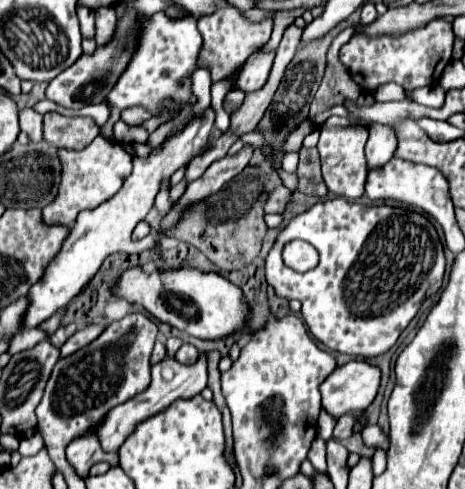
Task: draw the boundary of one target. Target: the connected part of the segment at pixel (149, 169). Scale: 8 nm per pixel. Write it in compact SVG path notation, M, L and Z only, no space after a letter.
M209 107L203 117L193 119L181 133L167 139L163 143L163 149L153 151L147 159L137 157L133 161L133 173L125 179L123 187L115 197L107 199L95 209L79 213L75 225L69 231L69 237L65 237L65 245L61 245L57 257L47 265L41 281L37 281L29 289L31 305L25 313L23 327L37 327L45 319L49 319L55 311L67 307L69 301L83 289L83 285L97 273L105 257L113 253L139 254L161 245L161 237L158 233L156 240L136 242L131 241L131 233L135 225L143 221L145 215L151 211L161 181L171 177L179 167L183 167L191 157L195 157L203 149L203 145L209 141L209 133L213 125L215 125L215 113Z

